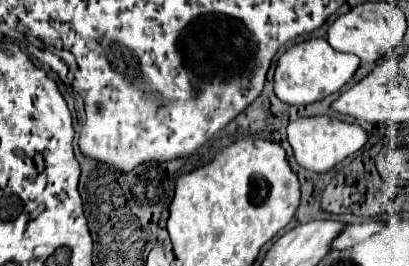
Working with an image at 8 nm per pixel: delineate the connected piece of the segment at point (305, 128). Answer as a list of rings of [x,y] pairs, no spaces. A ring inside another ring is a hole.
[[[309,116],[297,118],[287,126],[287,140],[293,148],[295,160],[311,172],[327,172],[347,156],[361,150],[367,142],[367,132],[359,124],[351,124],[333,116]]]

